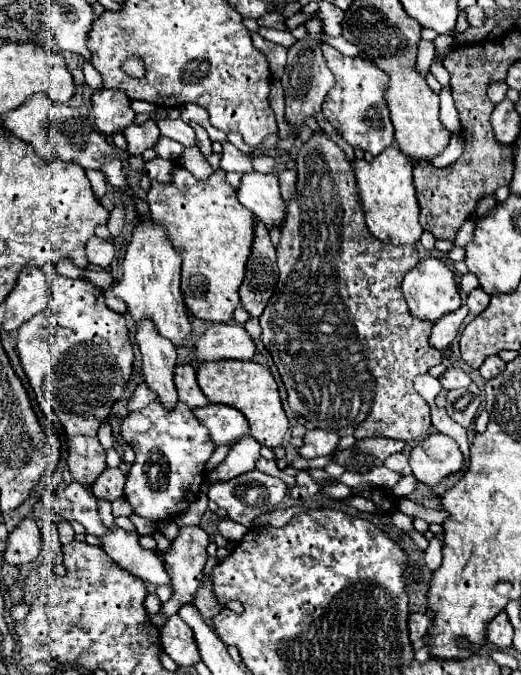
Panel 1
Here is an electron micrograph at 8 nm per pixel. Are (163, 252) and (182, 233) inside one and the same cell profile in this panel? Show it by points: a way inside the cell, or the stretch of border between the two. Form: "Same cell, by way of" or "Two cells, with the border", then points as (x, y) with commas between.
Two cells, with the border (156, 221), (166, 226), (166, 231), (168, 232), (169, 238), (172, 240), (173, 246), (177, 249), (177, 252), (181, 253), (183, 259), (181, 274)

